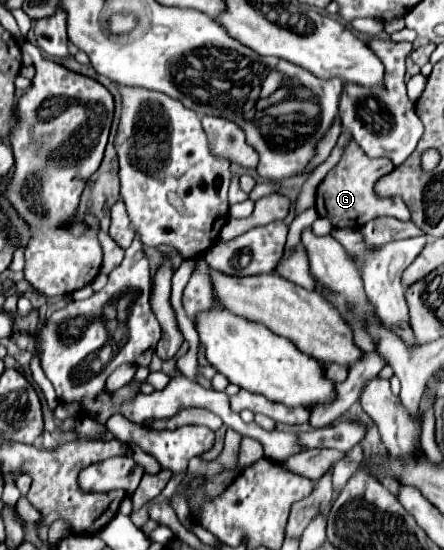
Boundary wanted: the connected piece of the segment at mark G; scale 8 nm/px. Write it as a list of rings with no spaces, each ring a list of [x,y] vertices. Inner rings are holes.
[[[351,137],[349,143],[345,145],[341,161],[325,175],[325,179],[317,187],[315,207],[319,217],[327,217],[333,223],[333,227],[339,229],[341,227],[359,229],[367,221],[383,215],[393,215],[397,219],[409,221],[409,209],[401,197],[379,197],[375,193],[375,183],[393,169],[395,165],[389,159],[367,159],[367,155],[363,155],[363,149],[359,149],[355,139]]]

